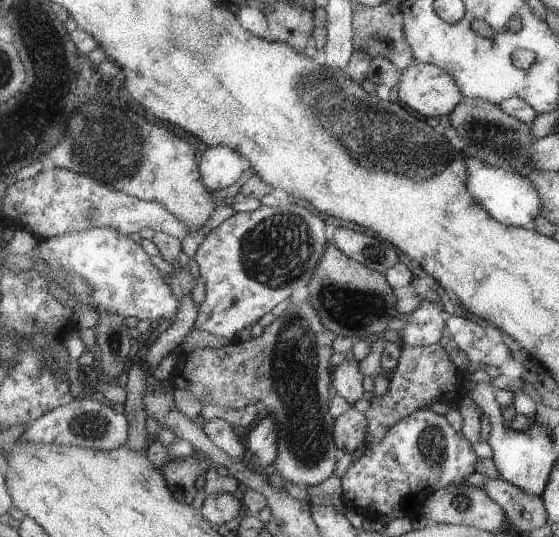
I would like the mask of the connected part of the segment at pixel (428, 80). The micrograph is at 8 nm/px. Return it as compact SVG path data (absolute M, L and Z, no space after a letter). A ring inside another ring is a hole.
M415 62L408 70L403 71L403 77L397 83L397 99L403 105L410 107L426 118L443 115L450 116L453 110L460 105L464 99L460 85L457 80L445 69L435 64Z

